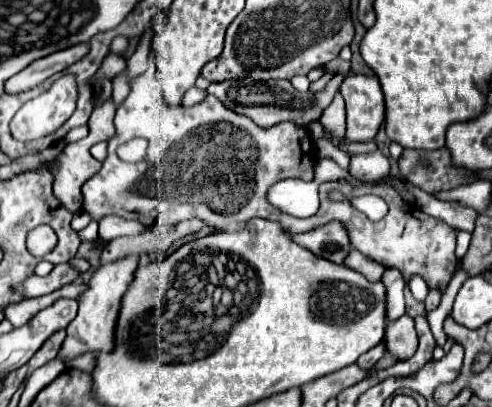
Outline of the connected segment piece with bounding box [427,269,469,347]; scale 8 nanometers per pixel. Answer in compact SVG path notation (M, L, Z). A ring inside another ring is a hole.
M459 269L457 275L453 277L451 285L449 285L449 291L447 291L445 297L441 299L441 305L439 305L435 311L429 311L429 313L427 313L429 327L431 327L433 337L435 337L435 341L437 341L439 347L443 347L443 345L445 345L445 339L447 339L447 335L445 335L445 331L443 331L443 319L445 319L447 313L451 311L451 305L453 305L453 299L455 299L455 295L457 295L457 291L459 291L459 285L461 285L467 277L469 277L469 275L467 275L463 269Z

